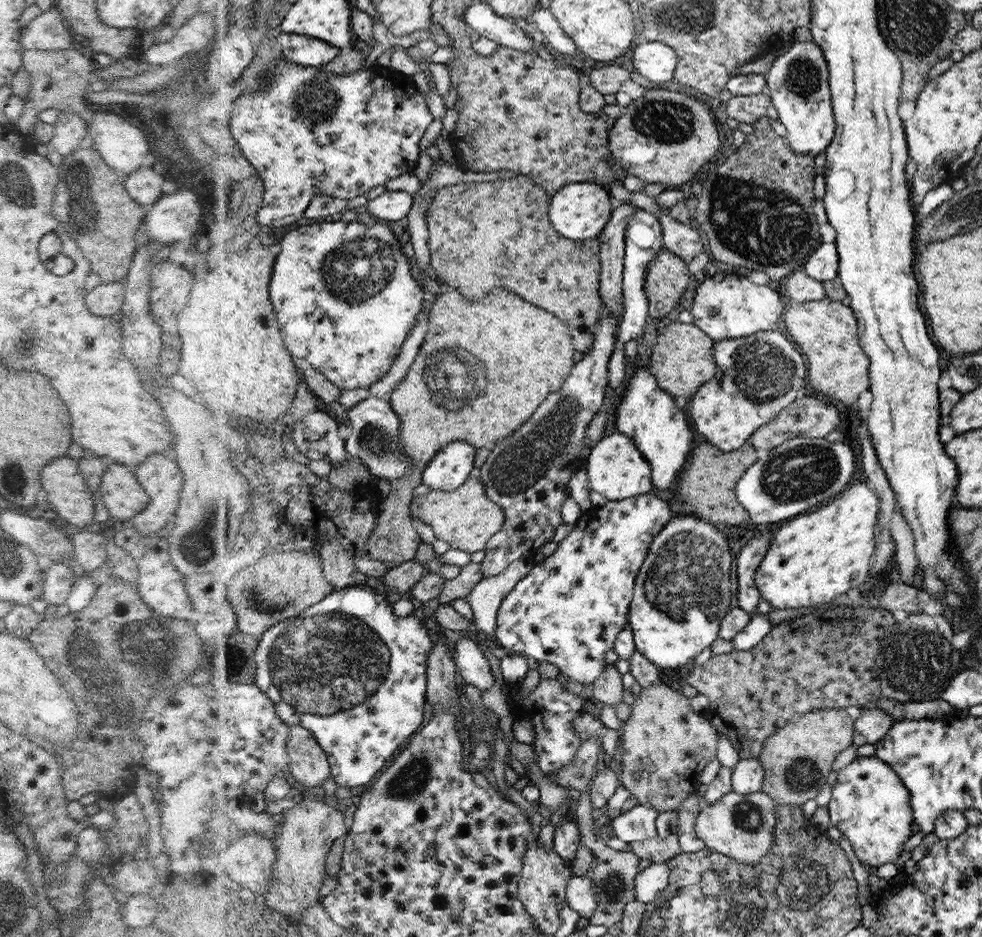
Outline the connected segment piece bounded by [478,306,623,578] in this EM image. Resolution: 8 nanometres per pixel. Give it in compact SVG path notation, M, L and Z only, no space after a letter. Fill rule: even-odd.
M605 306L601 307L593 347L576 364L561 389L547 396L544 408L540 408L528 424L523 424L508 436L508 440L500 440L490 448L478 479L483 481L487 496L506 512L506 522L488 539L484 548L484 559L479 564L483 578L503 574L511 563L536 552L544 542L552 540L554 530L562 524L560 508L566 500L568 486L564 482L568 480L560 480L560 470L566 466L554 466L554 454L556 464L572 464L584 448L586 429L604 404L604 390L608 384L606 366L616 344L617 326L622 315L623 312L611 312L605 310ZM556 480L562 484L554 484Z

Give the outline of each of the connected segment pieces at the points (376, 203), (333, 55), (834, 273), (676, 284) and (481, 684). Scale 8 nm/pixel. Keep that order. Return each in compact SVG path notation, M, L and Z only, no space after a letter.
M386 190L383 195L368 203L367 210L376 219L404 220L415 208L414 196L409 192Z
M282 34L283 54L307 68L308 66L323 67L339 58L343 50L328 41L302 34Z
M824 243L812 254L808 262L804 264L803 271L808 277L822 283L835 280L838 276L838 251L835 243Z
M662 248L648 266L644 290L649 300L649 316L652 326L661 325L672 317L680 296L684 294L690 276L683 257Z
M462 638L453 645L454 658L464 682L482 692L490 690L496 684L496 676L479 646L468 638Z

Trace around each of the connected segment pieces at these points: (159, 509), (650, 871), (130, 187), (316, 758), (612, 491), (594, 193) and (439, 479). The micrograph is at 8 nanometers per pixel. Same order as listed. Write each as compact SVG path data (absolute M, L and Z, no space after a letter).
M152 454L152 456L148 456L144 464L137 466L135 475L142 488L148 493L150 502L144 510L132 518L131 522L140 534L150 536L150 534L156 534L156 531L164 528L164 525L173 518L173 514L178 508L184 474L172 458L166 458L164 454Z
M667 862L651 863L642 869L634 881L636 901L644 904L653 902L662 889L667 887L669 866Z
M149 163L128 174L123 184L131 198L140 205L154 204L163 195L164 179L151 168Z
M301 724L292 725L288 754L290 754L292 773L308 789L319 787L328 778L333 778L328 754L315 734Z
M610 434L598 441L586 457L585 466L589 480L589 488L599 492L609 501L622 500L632 496L650 493L650 464L643 457L638 445L625 434Z
M594 183L566 184L552 196L550 217L554 227L570 240L598 237L610 222L614 210L612 197L606 187Z
M458 440L440 450L424 473L424 482L433 490L452 492L467 482L474 470L474 446Z

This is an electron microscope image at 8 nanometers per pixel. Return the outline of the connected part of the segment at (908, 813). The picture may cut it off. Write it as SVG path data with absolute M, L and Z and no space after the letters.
M858 757L846 768L837 771L837 780L831 788L831 799L827 804L831 826L834 826L842 832L850 847L850 851L856 854L856 858L861 864L870 866L880 866L886 863L895 863L912 836L912 808L910 808L911 793L903 784L902 778L890 765L880 761L875 757Z

